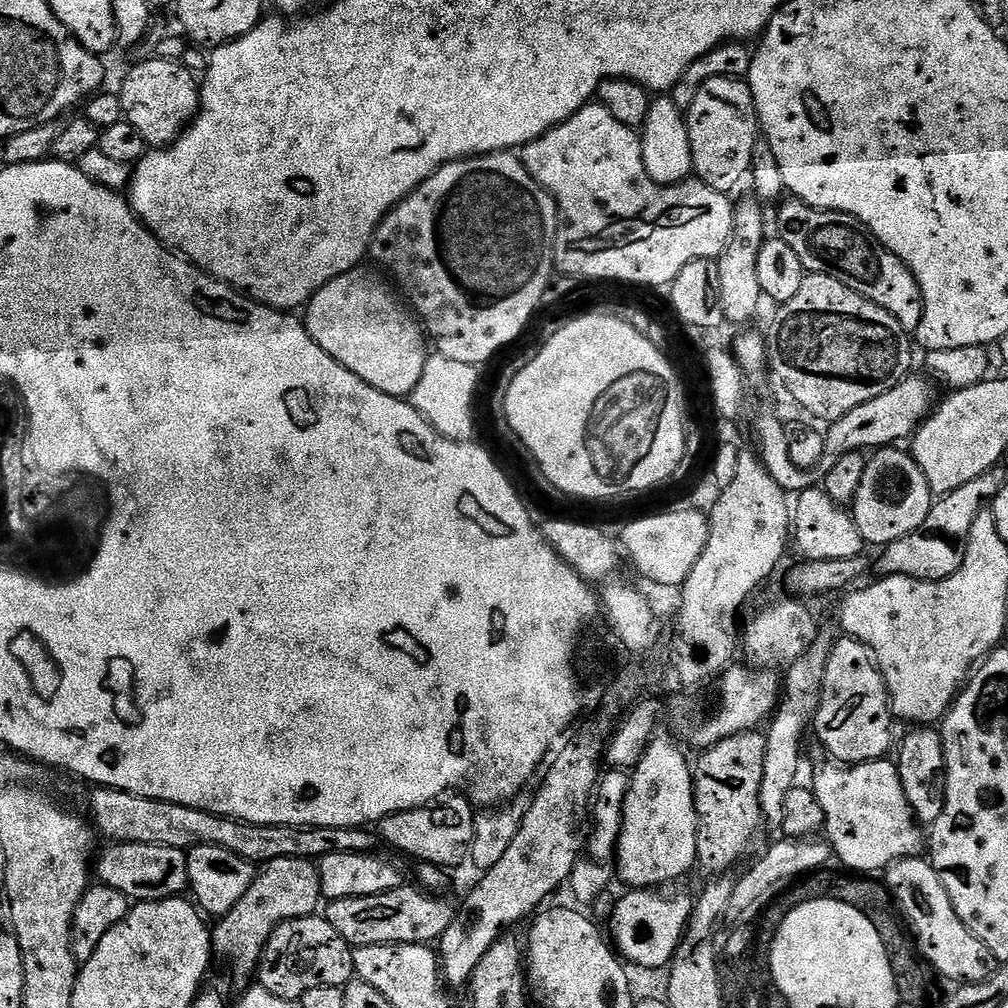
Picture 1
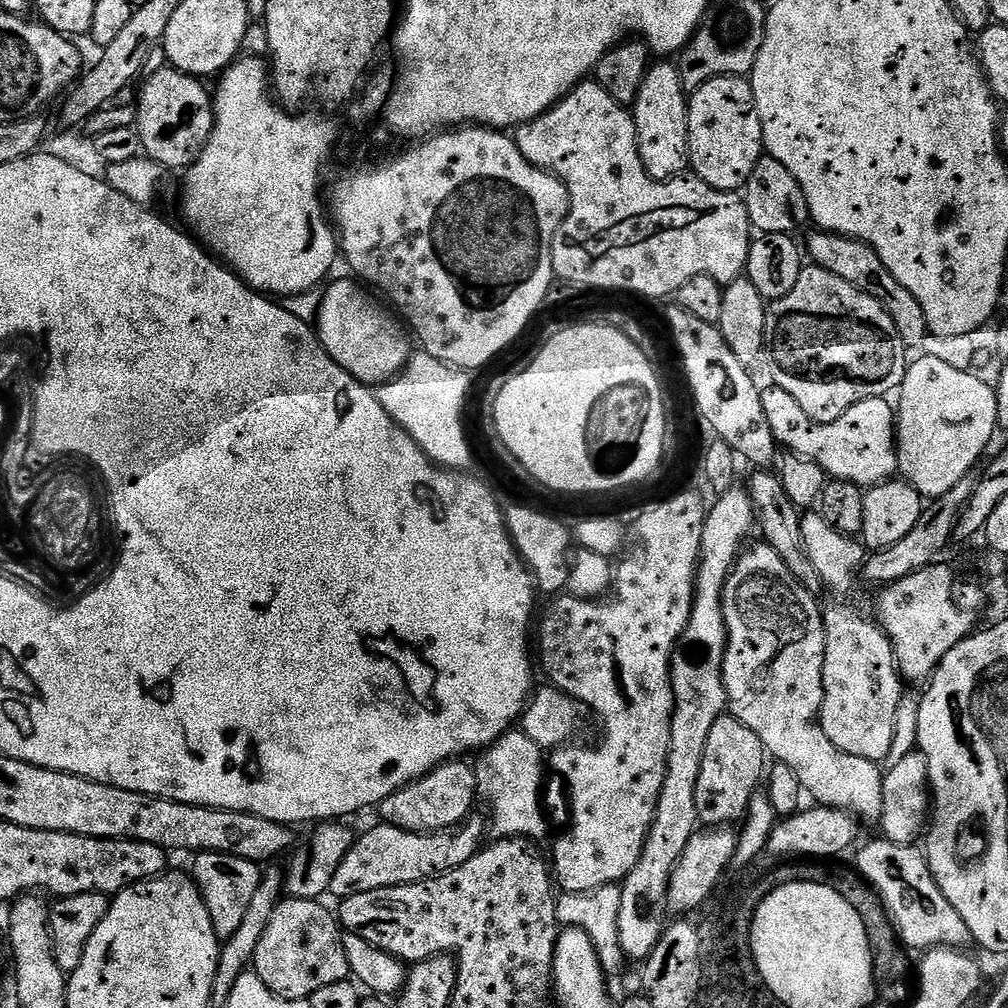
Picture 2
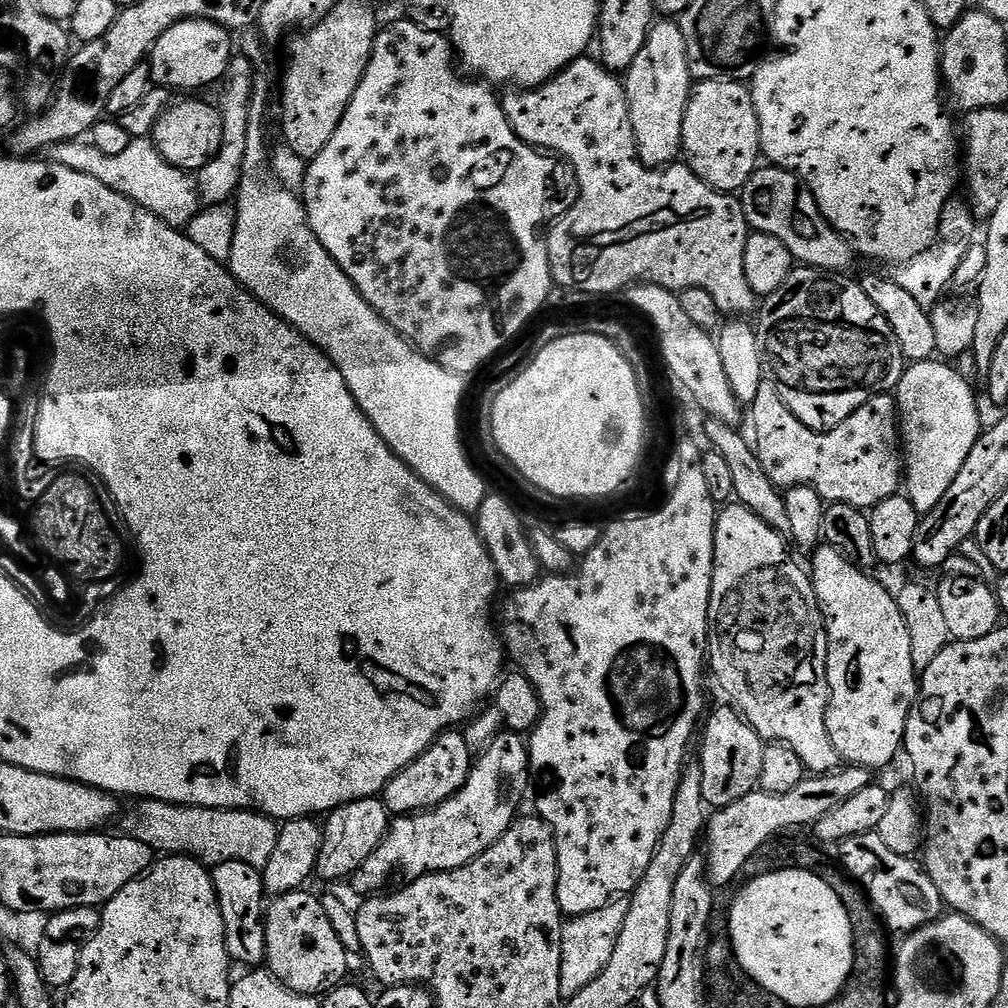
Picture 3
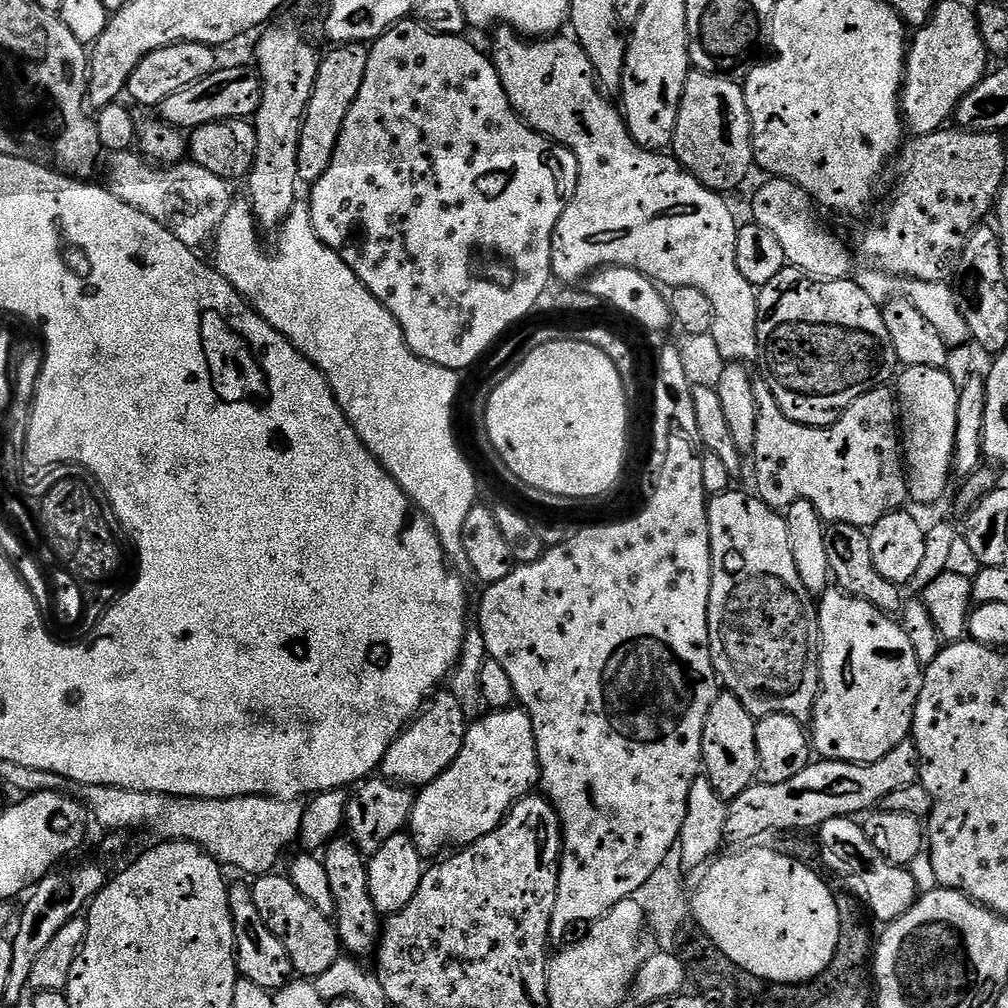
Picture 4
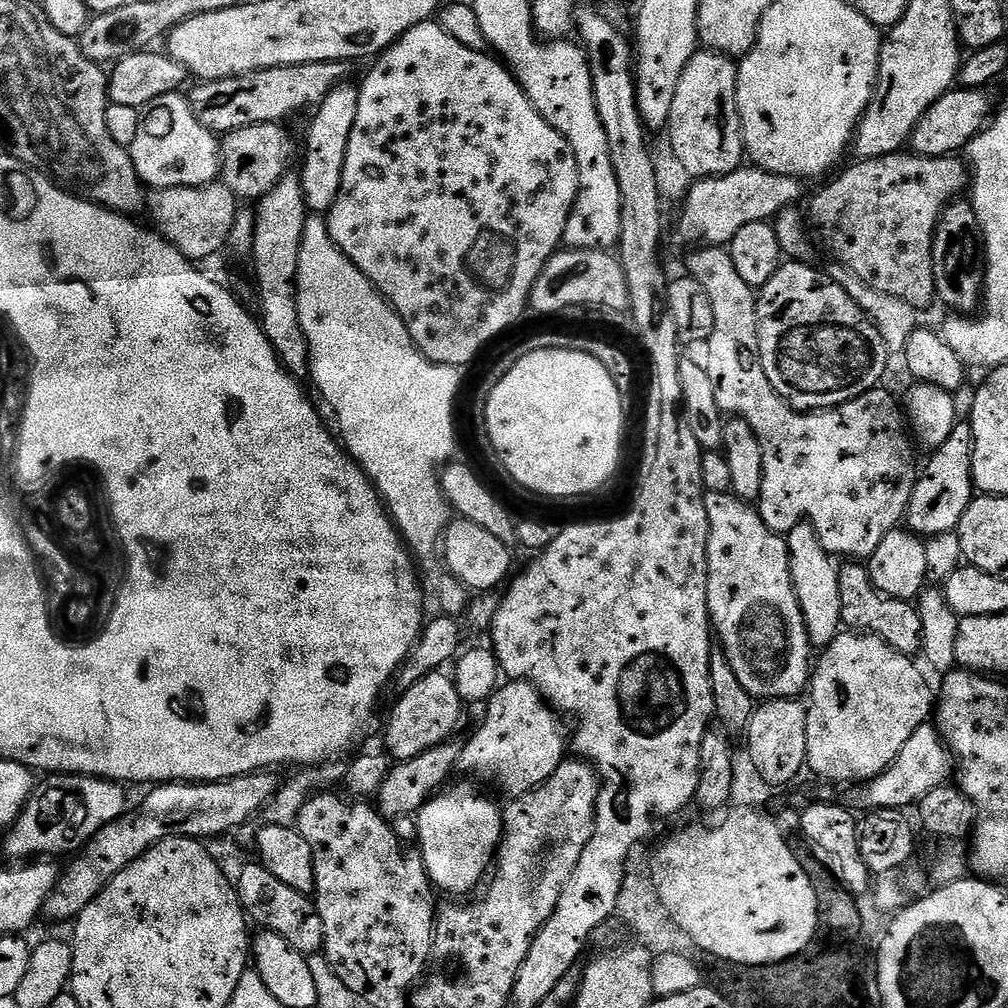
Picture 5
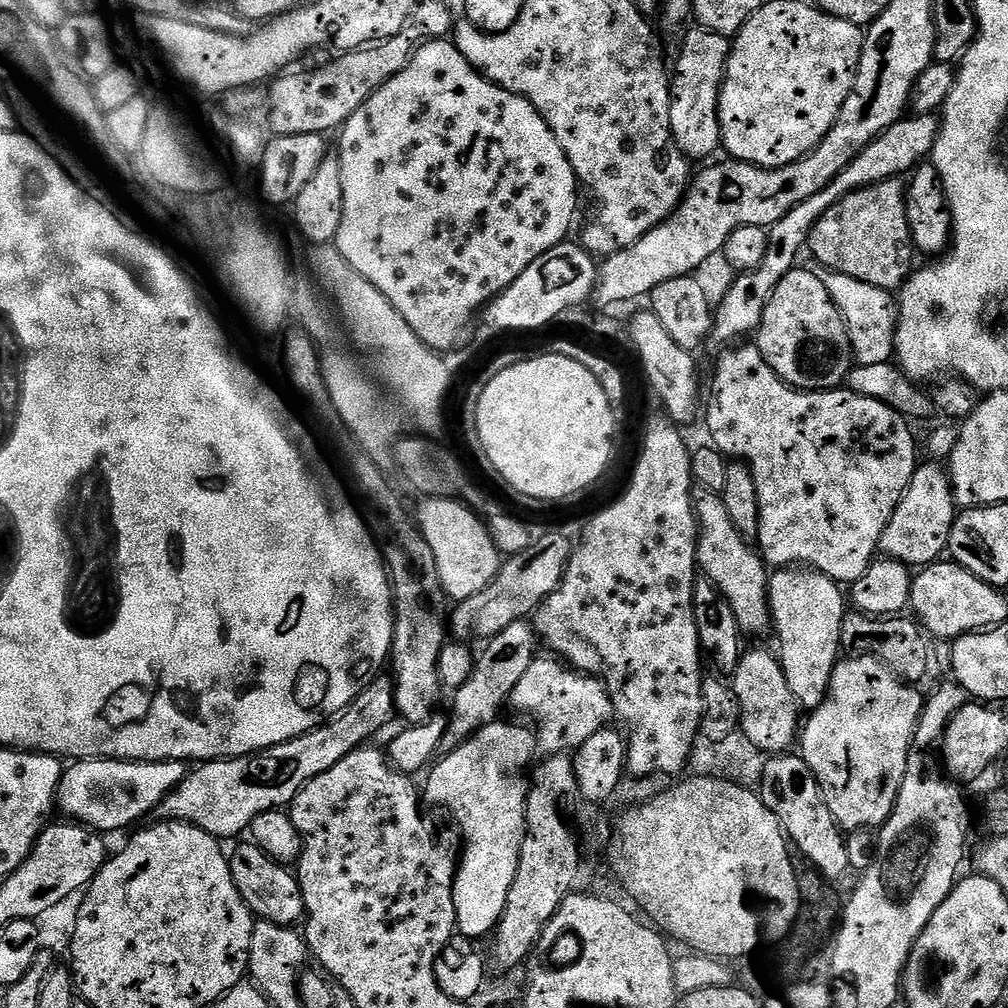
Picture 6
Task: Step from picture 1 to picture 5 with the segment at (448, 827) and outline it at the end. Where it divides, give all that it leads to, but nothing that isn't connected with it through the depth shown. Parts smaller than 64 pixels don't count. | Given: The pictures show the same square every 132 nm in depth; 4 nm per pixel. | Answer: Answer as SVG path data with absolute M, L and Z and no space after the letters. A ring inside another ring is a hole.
M434 671L423 677L414 686L399 693L396 705L392 708L392 717L384 728L382 739L387 755L393 761L418 758L439 744L447 744L453 739L456 727L460 724L460 715L466 711L456 689L455 679L451 675L443 676L443 671Z

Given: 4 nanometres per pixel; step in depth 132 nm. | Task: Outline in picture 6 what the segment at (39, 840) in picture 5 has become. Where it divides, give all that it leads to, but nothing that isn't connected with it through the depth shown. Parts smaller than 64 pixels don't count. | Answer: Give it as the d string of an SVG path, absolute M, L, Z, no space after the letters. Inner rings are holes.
M78 760L69 763L60 777L60 789L56 792L55 803L65 812L65 817L79 822L97 833L116 832L119 828L128 828L135 820L143 816L151 817L156 807L183 782L186 766L183 761L168 761L165 764L142 764L131 760Z

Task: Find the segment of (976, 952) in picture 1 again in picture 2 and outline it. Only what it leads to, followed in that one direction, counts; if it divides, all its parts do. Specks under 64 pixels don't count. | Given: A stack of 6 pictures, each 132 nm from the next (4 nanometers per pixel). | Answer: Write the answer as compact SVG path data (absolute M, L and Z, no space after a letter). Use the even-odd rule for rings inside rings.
M878 838L857 854L856 864L859 875L880 893L892 925L896 927L896 934L908 944L913 944L918 950L943 947L960 950L968 946L964 944L973 943L970 930L966 930L966 922L962 922L958 910L946 902L946 894L938 890L923 847L896 845L885 838Z

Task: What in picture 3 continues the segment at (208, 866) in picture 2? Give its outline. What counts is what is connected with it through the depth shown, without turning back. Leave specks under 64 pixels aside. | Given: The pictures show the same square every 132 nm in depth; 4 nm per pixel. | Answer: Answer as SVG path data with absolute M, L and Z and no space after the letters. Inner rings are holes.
M222 862L211 869L214 890L224 923L226 950L233 961L248 966L265 963L266 934L263 919L266 915L266 893L261 869L246 866L246 862Z

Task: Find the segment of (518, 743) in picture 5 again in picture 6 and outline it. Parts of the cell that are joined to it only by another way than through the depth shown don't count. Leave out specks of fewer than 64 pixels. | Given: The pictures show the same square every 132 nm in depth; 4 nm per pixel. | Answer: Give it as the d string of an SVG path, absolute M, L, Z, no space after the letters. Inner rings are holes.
M544 654L537 655L530 662L526 674L522 674L518 686L514 686L510 708L533 720L536 750L541 757L575 753L590 734L598 734L598 730L609 727L614 720L612 700L600 677L578 672L559 659Z

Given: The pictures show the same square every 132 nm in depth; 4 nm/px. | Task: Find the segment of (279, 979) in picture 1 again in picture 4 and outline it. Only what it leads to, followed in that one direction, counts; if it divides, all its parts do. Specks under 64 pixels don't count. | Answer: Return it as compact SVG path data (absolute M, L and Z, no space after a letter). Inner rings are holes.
M269 874L257 876L251 881L250 887L254 894L254 906L258 906L258 914L262 914L262 922L286 946L286 954L290 954L293 973L304 978L315 978L325 973L342 954L340 935L336 932L336 925L329 917L322 914L306 898L302 898L300 891L289 880L287 875Z

